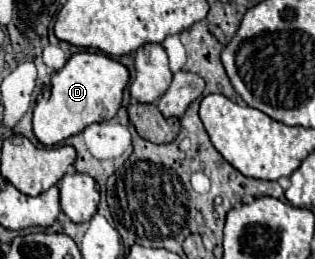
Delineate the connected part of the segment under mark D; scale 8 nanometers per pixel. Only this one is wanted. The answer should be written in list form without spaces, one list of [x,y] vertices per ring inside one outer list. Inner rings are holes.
[[[74,53],[62,69],[52,73],[48,101],[38,101],[34,107],[34,135],[42,145],[52,147],[84,131],[90,123],[110,121],[122,103],[128,77],[128,69],[104,53]]]

